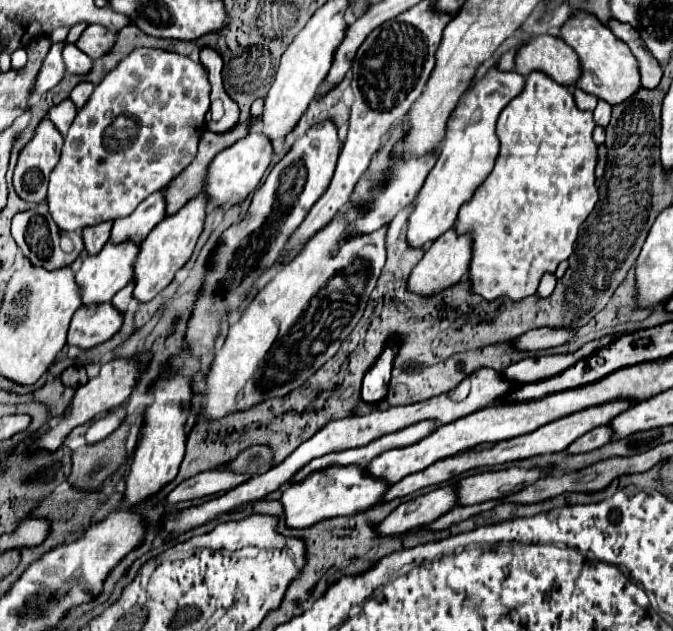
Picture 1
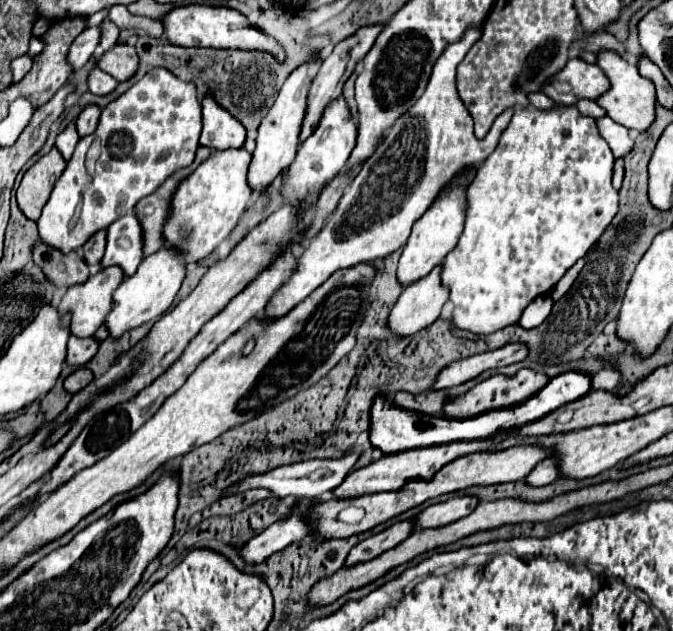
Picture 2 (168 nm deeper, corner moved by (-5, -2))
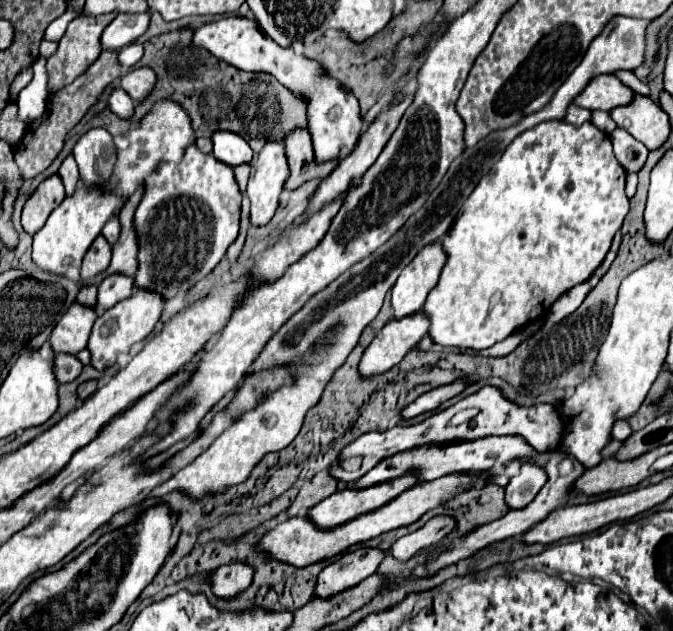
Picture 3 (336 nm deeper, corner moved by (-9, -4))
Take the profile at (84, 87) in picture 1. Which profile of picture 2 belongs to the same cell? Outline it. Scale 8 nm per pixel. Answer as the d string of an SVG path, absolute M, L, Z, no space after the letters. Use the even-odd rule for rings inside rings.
M87 104L81 110L81 114L77 118L77 132L79 132L79 136L87 136L87 134L91 134L95 130L97 120L99 120L99 112L101 112L101 108L97 104Z

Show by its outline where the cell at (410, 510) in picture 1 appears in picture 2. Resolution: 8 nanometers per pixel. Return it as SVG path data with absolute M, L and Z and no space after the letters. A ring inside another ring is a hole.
M413 518L409 520L403 520L403 522L395 522L391 524L389 528L385 528L383 532L359 542L351 554L347 556L347 562L345 566L353 566L353 564L359 564L359 562L367 562L379 554L383 554L385 550L397 546L399 542L403 542L405 538L409 538L409 534L413 534L413 526L411 526Z

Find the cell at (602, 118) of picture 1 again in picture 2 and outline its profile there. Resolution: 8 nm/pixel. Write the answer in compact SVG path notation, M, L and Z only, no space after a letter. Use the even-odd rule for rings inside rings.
M609 116L597 118L597 128L617 158L625 156L629 152L629 148L633 148L633 134L629 134L629 130L625 126L613 122Z

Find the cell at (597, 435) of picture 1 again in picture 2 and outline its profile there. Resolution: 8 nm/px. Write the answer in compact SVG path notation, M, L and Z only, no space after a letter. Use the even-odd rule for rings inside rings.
M553 458L539 462L533 468L533 472L525 478L525 482L531 486L543 486L543 484L551 484L555 480L557 480L557 466L553 466Z

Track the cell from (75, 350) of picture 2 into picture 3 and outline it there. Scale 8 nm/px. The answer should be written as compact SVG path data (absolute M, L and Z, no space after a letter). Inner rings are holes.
M57 354L53 360L53 372L59 384L73 382L81 374L81 370L83 370L83 364L71 354Z

